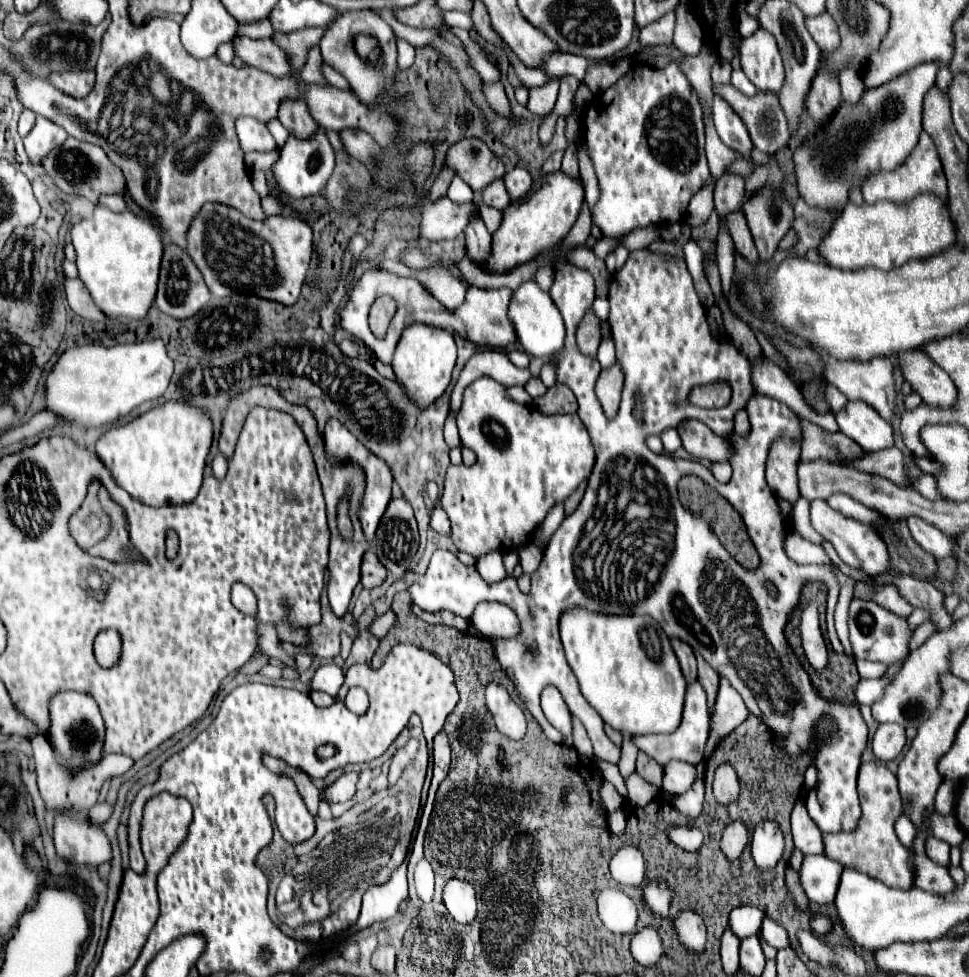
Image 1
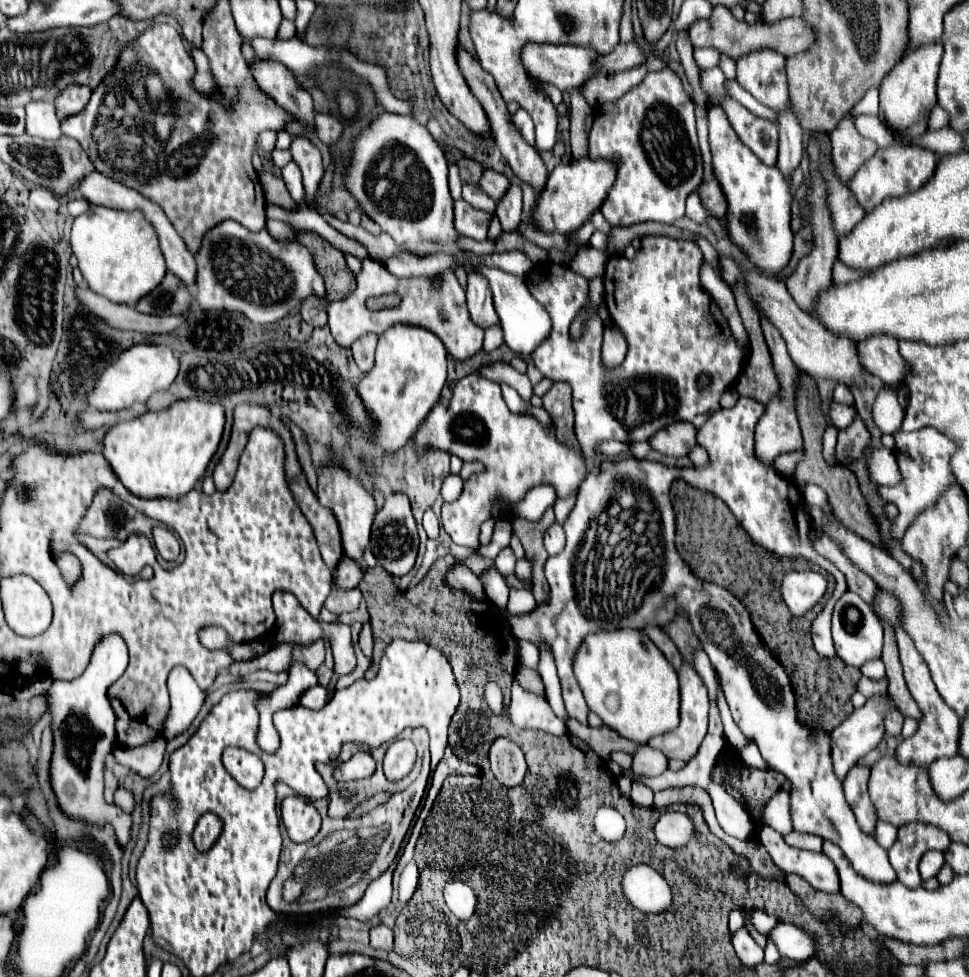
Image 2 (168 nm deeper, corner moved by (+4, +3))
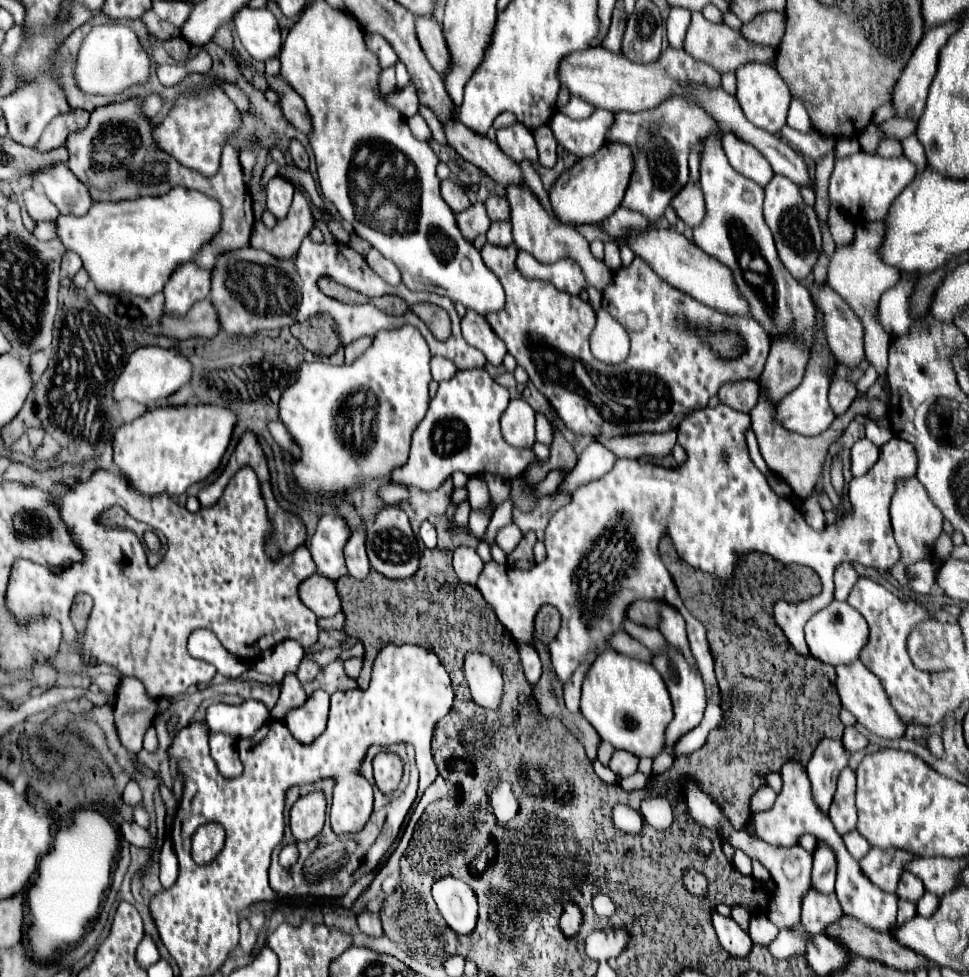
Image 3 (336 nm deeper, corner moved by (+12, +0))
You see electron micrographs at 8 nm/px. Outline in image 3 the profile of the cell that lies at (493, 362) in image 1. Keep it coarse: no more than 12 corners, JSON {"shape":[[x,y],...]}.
{"shape":[[514,398],[502,414],[504,440],[532,448],[534,410]]}

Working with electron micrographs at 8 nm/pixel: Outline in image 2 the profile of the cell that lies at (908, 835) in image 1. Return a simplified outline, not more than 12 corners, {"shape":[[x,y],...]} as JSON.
{"shape":[[876,823],[872,839],[880,847],[890,849],[896,839],[892,825]]}

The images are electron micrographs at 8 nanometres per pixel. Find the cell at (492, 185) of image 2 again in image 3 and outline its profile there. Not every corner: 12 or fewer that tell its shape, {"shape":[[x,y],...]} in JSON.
{"shape":[[488,196],[486,206],[492,220],[508,220],[506,198]]}

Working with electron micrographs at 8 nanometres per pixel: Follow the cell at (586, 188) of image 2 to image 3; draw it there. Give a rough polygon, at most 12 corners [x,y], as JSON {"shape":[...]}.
{"shape":[[604,144],[550,188],[558,222],[596,224],[632,174],[624,144]]}

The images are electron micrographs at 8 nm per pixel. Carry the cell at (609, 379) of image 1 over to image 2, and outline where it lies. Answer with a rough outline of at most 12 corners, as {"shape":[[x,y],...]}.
{"shape":[[614,323],[604,331],[602,359],[606,367],[624,361],[628,343]]}

